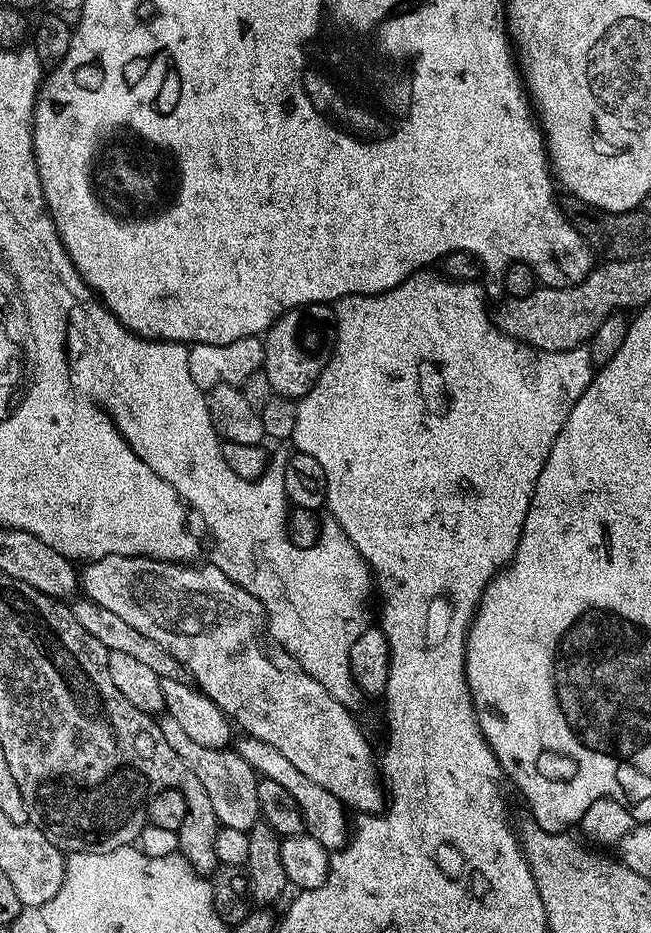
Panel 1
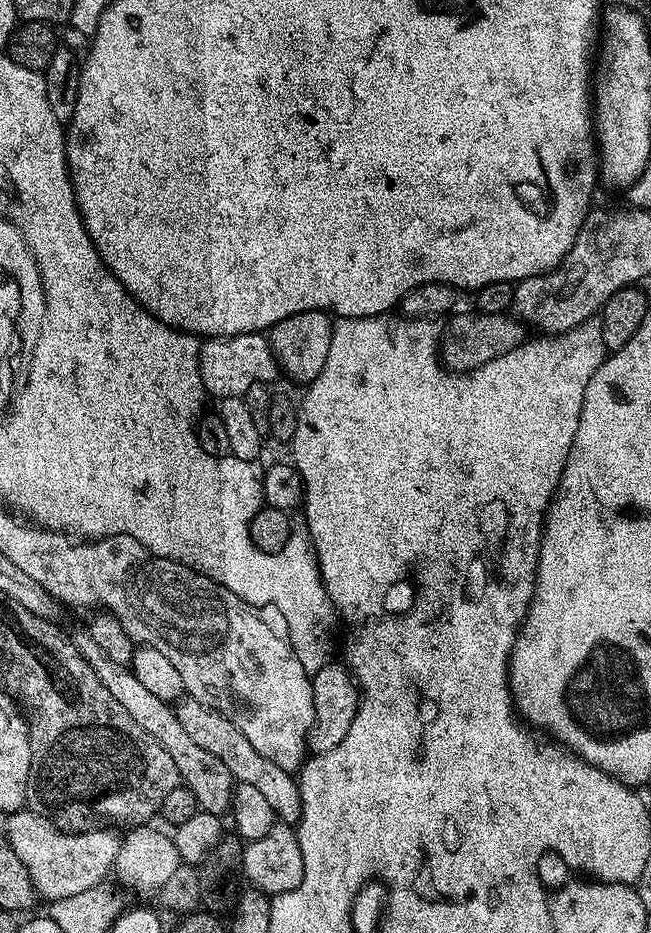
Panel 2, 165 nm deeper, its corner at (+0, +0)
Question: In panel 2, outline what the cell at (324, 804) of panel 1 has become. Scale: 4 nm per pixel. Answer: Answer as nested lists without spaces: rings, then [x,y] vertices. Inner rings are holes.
[[[181,699],[174,709],[178,722],[182,722],[182,730],[186,730],[186,734],[190,734],[191,740],[197,746],[202,746],[202,750],[207,750],[210,754],[214,754],[214,758],[223,762],[226,770],[230,770],[233,781],[253,785],[266,798],[275,815],[283,823],[295,826],[300,821],[300,786],[293,773],[264,758],[246,740],[242,730],[238,730],[234,722],[230,722],[230,718],[206,706],[201,700]]]

